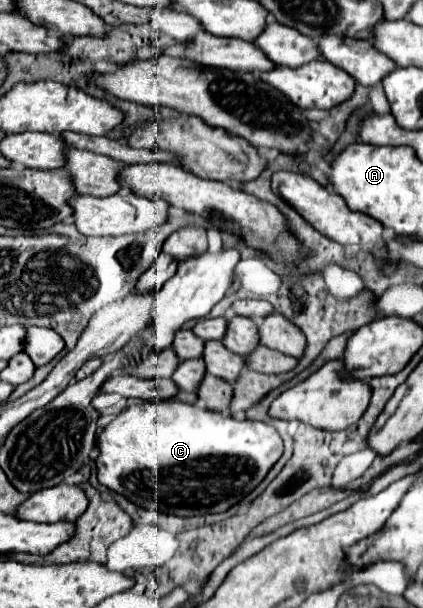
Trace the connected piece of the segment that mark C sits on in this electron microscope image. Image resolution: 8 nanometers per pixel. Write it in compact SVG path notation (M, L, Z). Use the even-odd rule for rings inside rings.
M172 400L126 406L120 416L98 434L96 446L100 450L96 458L100 484L122 494L136 506L176 516L198 516L228 510L250 494L282 456L282 440L272 426L256 420L236 420L220 412Z

